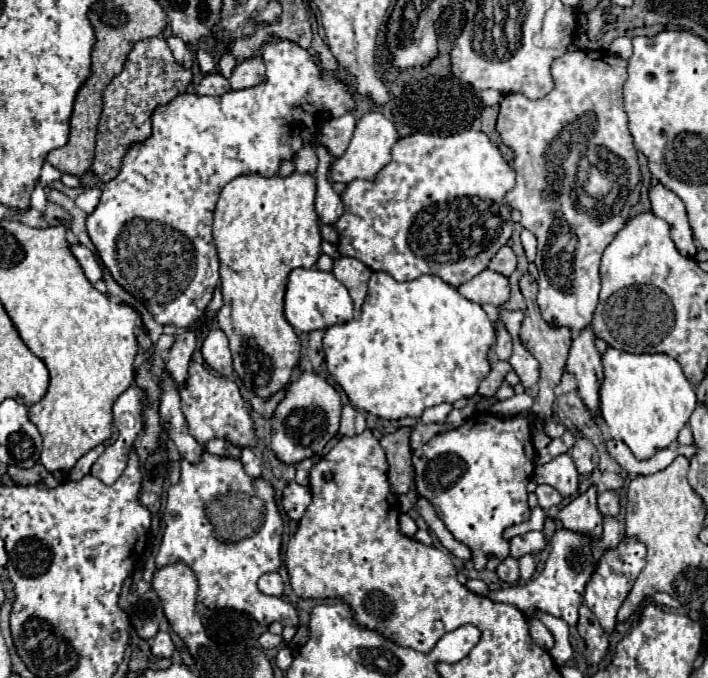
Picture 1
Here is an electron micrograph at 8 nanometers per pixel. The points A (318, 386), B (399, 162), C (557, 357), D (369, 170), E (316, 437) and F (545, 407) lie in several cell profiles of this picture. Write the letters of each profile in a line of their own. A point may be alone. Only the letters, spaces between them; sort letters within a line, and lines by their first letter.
A E
B
C F
D

